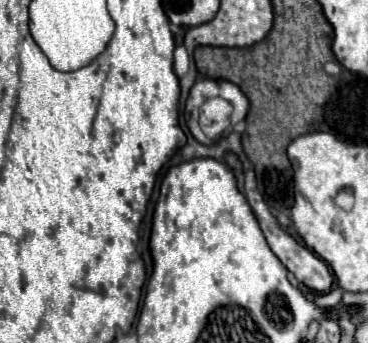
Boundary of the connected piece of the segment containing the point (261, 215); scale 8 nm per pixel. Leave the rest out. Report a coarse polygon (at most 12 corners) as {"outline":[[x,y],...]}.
{"outline":[[245,173],[245,195],[271,251],[315,293],[333,285],[327,263],[279,227]]}

